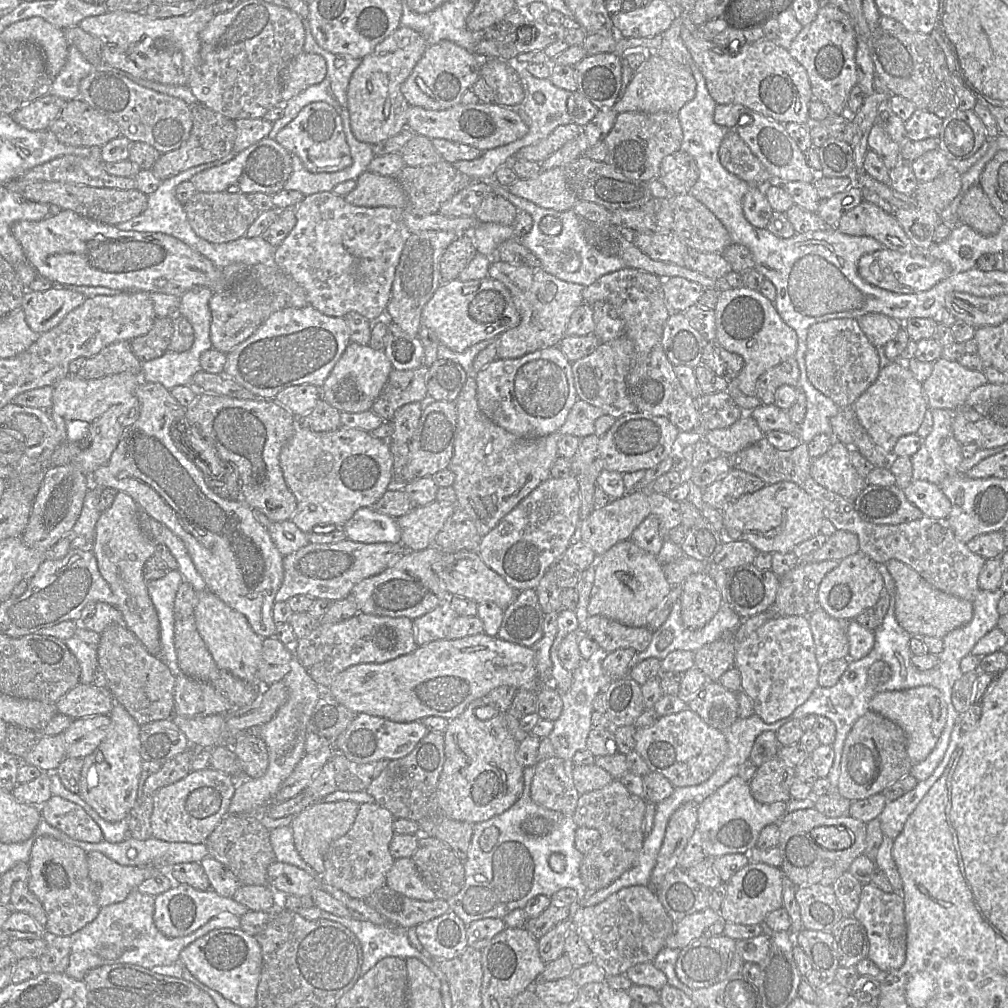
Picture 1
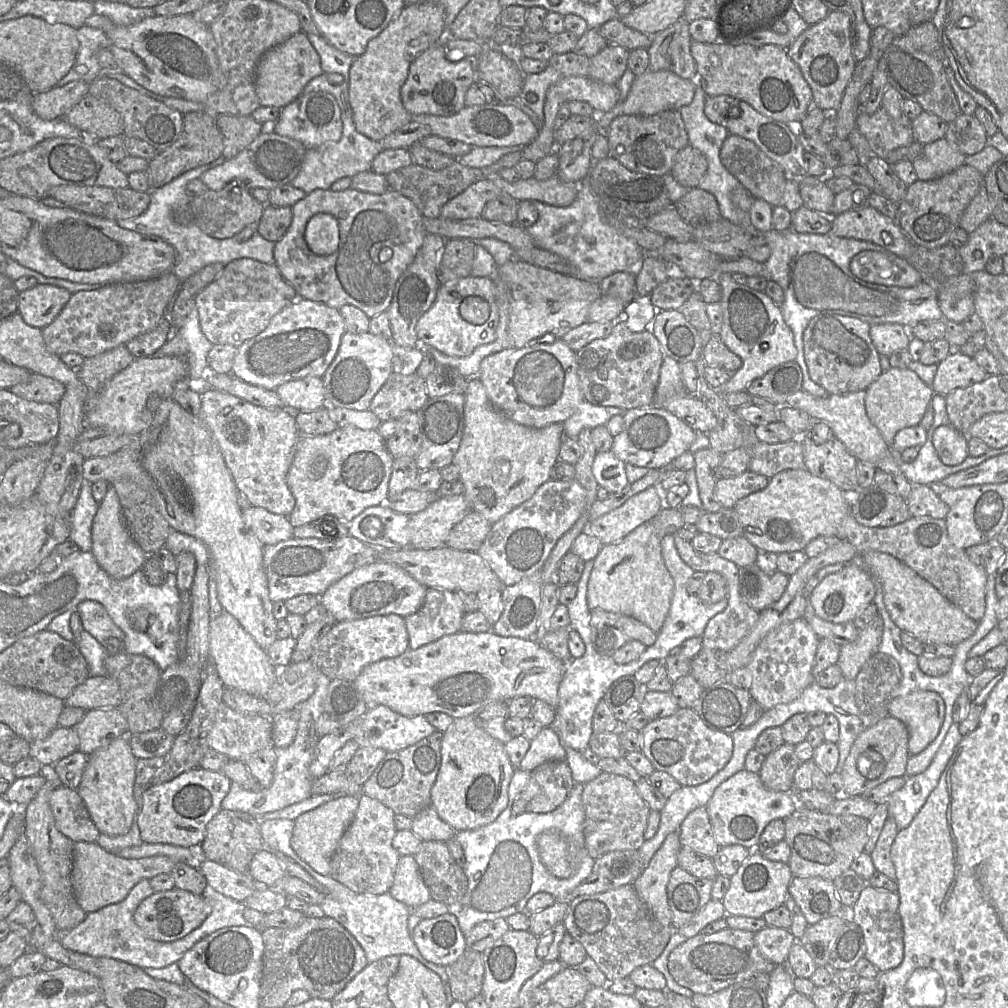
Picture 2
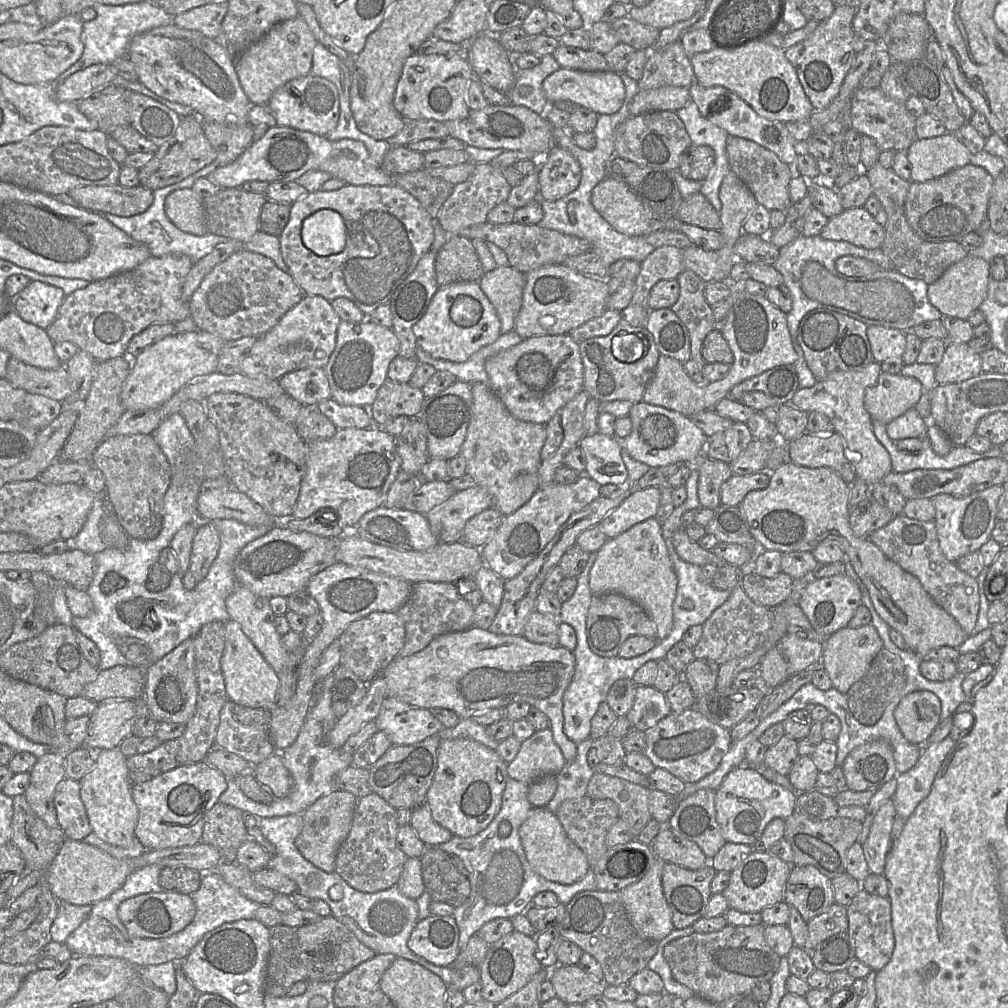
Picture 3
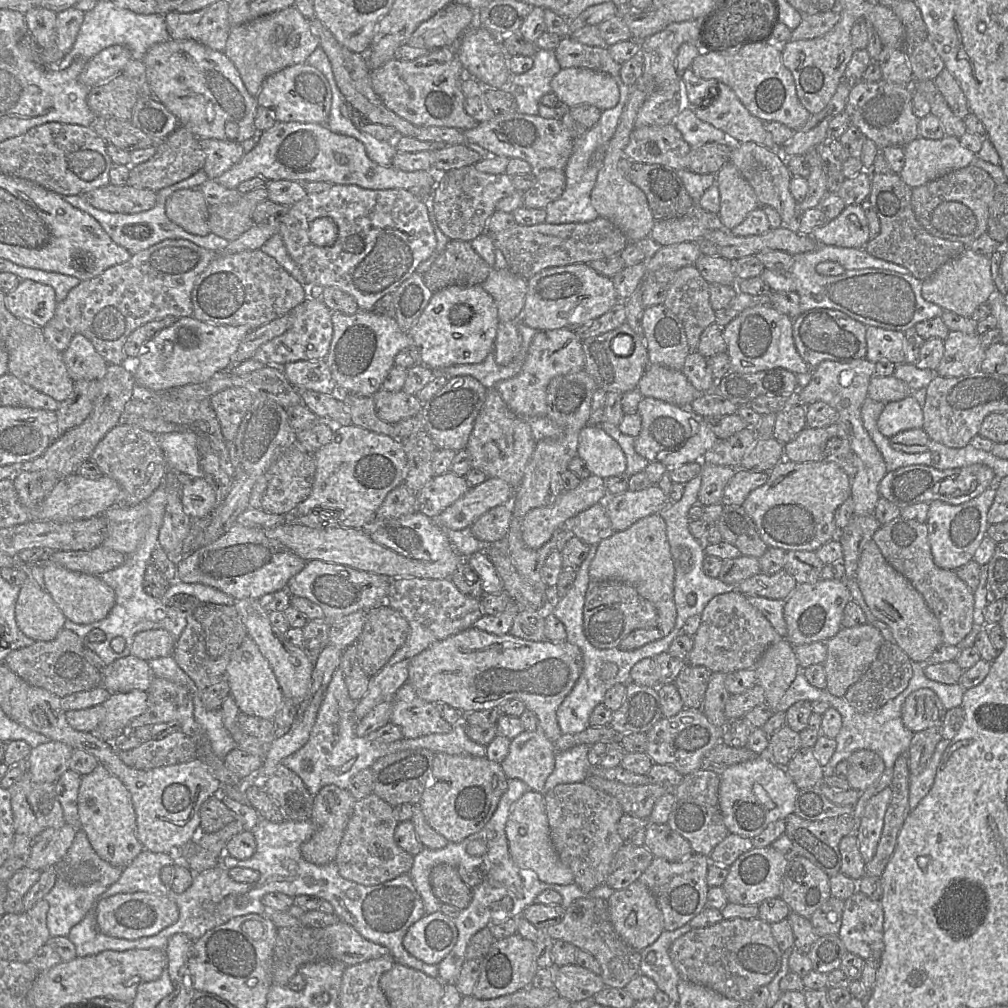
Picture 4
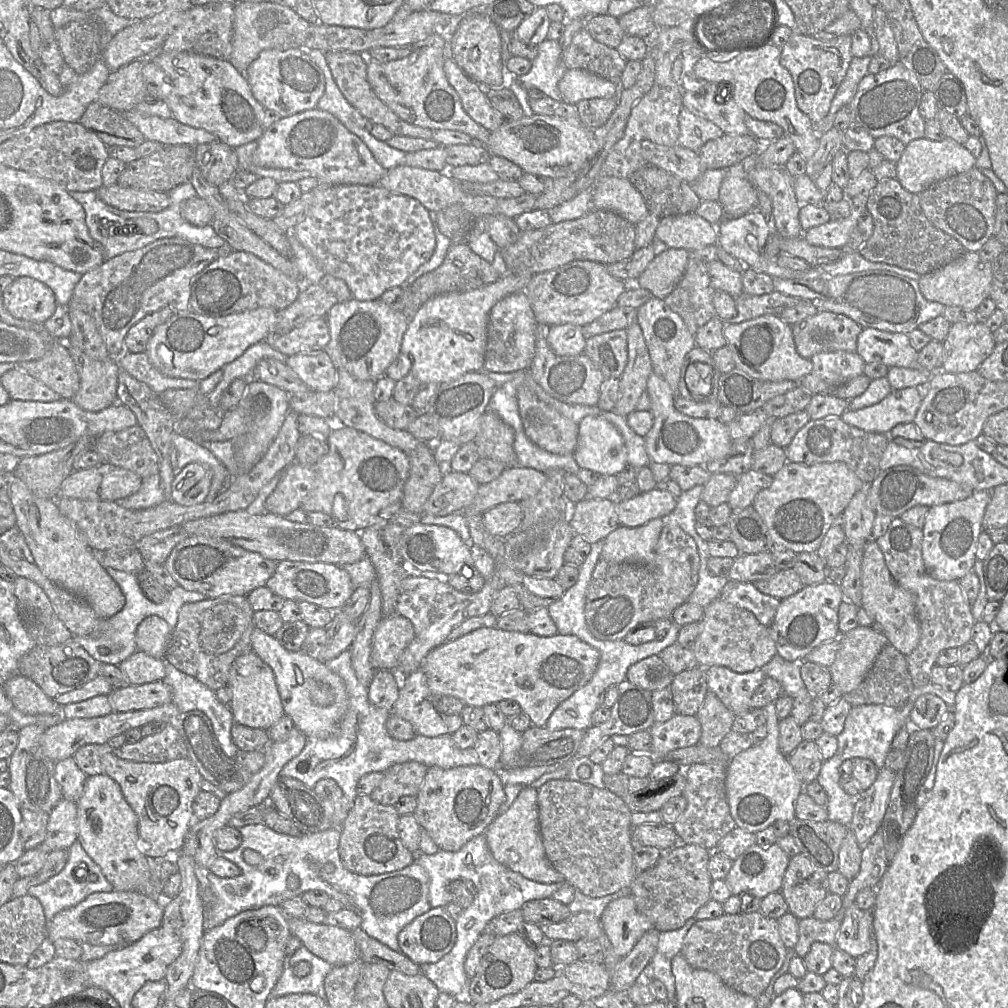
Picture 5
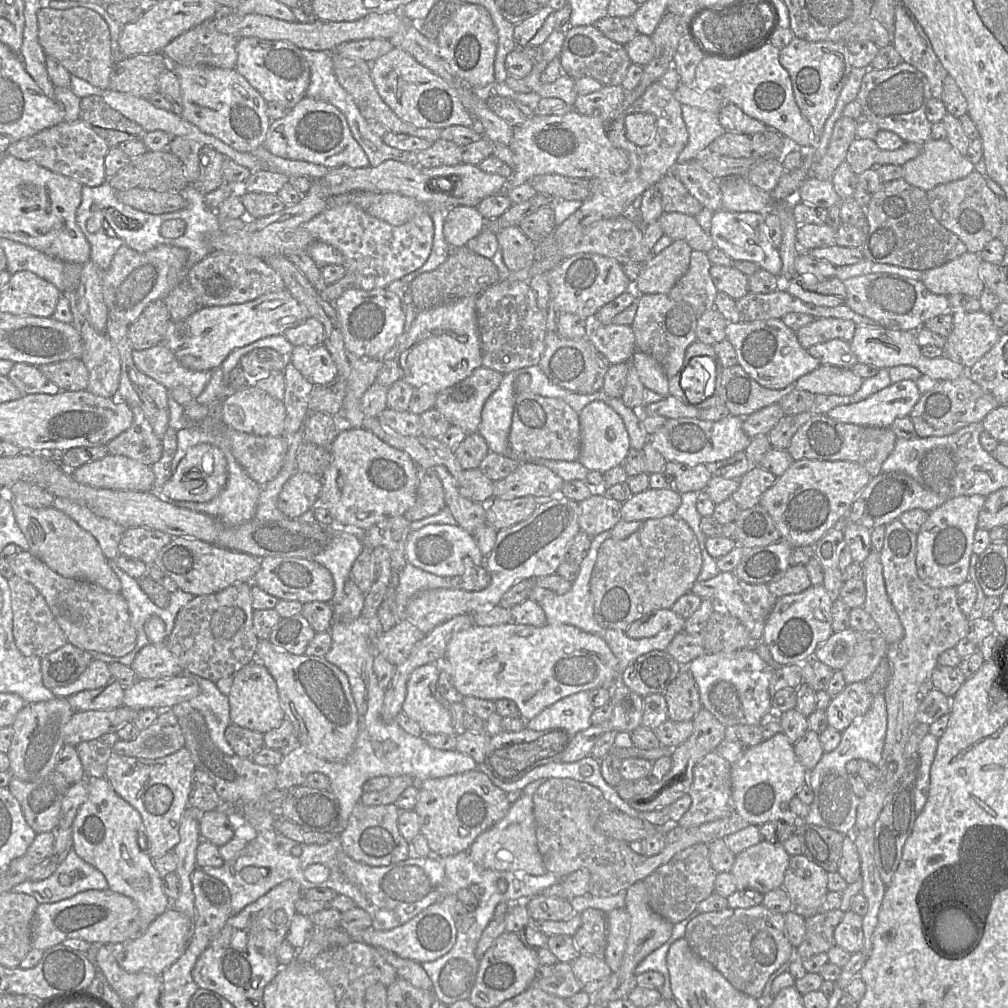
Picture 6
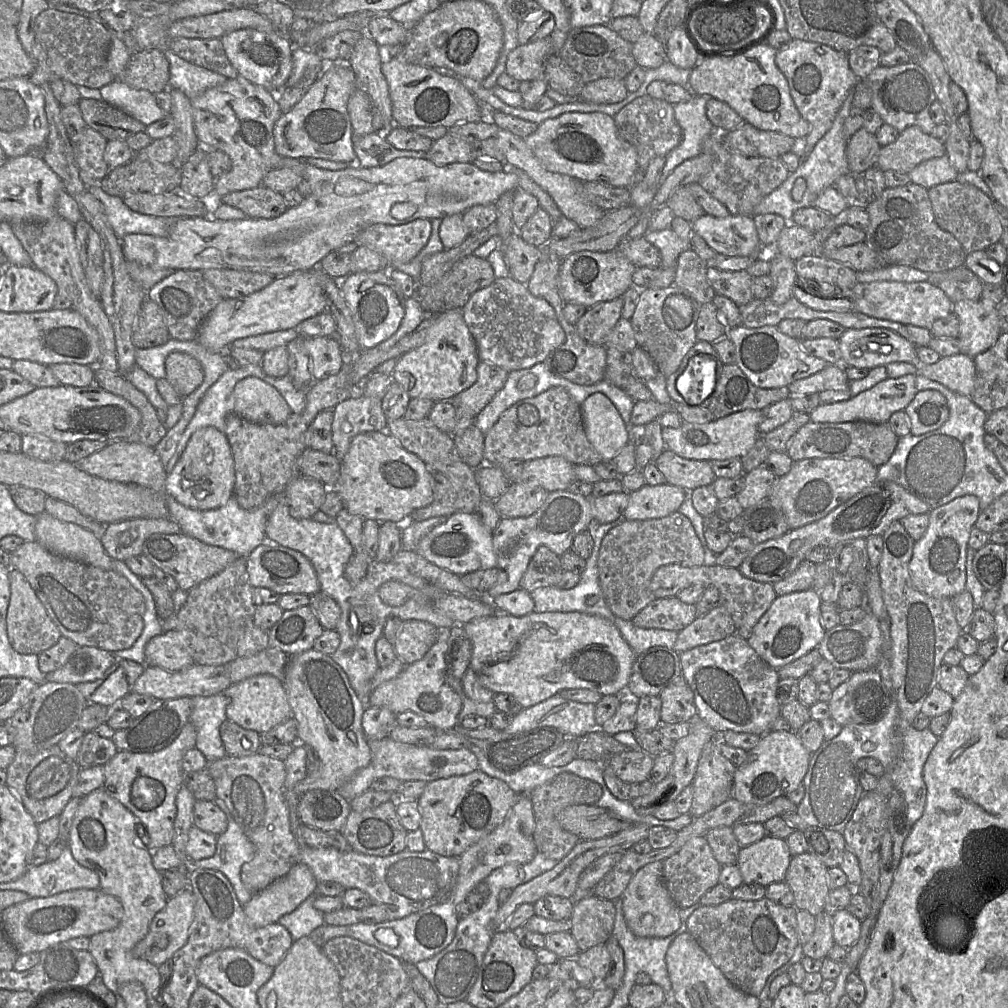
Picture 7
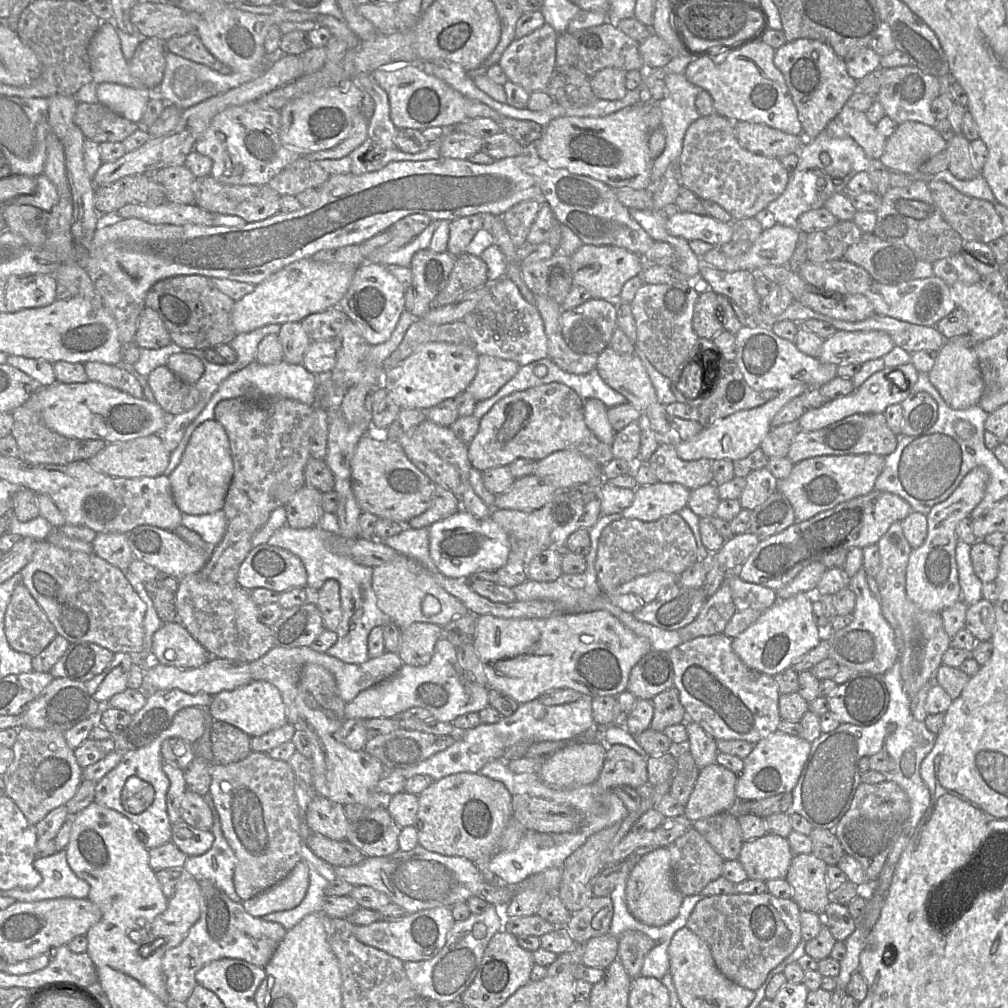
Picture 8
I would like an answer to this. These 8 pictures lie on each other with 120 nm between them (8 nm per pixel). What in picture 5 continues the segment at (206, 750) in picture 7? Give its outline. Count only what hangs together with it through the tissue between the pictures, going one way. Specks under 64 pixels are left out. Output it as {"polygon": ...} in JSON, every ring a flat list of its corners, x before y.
{"polygon":[[164,659,165,677,162,680,171,688,172,701,180,712,198,710,210,720,214,734,226,756,234,758,238,752,231,739,234,718,229,706,221,703,215,691,194,677,176,669]]}

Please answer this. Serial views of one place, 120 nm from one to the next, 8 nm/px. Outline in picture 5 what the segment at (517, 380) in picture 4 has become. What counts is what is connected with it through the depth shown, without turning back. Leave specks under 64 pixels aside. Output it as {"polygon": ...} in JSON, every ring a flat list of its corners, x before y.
{"polygon":[[560,324,548,327,547,341,553,352,560,356,583,353,587,339,582,332,582,327,574,324]]}

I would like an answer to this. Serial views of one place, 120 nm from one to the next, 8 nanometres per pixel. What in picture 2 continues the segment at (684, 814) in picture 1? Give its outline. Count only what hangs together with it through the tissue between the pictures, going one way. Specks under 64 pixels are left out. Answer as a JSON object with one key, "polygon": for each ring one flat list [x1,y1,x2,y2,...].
{"polygon":[[678,831,670,833,642,874,632,883,652,915,665,926,672,926,667,884,672,870,678,865,681,847]]}

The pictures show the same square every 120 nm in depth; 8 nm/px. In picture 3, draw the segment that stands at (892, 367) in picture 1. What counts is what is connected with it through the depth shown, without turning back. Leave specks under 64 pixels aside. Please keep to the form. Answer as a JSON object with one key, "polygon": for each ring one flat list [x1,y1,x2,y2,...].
{"polygon":[[881,372,877,382,867,388,864,405,872,421,887,425,914,408,923,392,921,382,914,377]]}

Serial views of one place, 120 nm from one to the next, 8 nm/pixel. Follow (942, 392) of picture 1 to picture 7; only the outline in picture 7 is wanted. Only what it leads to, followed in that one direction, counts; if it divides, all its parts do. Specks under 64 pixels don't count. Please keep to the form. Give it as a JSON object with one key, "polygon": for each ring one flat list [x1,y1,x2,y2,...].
{"polygon":[[982,299,960,300,952,304,952,312,959,319,960,353,974,358,996,343,1002,332,997,308,998,305]]}

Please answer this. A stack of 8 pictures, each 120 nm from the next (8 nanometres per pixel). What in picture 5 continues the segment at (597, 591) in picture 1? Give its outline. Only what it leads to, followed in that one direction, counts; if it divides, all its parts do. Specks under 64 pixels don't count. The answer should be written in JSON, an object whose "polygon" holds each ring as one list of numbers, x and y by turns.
{"polygon":[[661,518,638,527,620,525,604,539,600,558,614,563,653,565,655,547,662,528]]}

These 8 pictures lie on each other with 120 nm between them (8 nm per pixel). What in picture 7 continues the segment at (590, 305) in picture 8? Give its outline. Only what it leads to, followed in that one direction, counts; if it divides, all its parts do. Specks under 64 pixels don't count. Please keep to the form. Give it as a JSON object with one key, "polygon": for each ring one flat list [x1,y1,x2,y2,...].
{"polygon":[[622,297,587,308,575,324,578,335,590,344,605,346,607,336,622,318,622,309]]}

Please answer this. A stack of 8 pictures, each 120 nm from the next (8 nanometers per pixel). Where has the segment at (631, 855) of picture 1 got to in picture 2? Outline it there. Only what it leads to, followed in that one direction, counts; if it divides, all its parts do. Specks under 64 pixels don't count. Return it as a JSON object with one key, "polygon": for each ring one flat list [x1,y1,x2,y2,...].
{"polygon":[[602,772,584,785,582,802,586,819,614,824,615,836,609,844,609,852,637,850,643,845,651,809,641,797,635,782,624,776]]}

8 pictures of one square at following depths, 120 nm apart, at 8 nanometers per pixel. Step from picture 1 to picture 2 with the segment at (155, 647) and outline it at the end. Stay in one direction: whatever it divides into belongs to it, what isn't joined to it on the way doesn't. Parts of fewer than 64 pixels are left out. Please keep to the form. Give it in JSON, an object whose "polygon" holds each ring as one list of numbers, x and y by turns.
{"polygon":[[109,487,92,522,92,550,99,566,112,578,121,580,141,569,148,555,133,540,123,517,119,497,113,487]]}

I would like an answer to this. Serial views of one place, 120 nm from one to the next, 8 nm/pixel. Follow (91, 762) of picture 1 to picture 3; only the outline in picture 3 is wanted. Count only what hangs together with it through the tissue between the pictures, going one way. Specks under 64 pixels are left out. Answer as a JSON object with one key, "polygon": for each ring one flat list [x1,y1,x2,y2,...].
{"polygon":[[118,748,94,752,95,765,79,781,80,797,92,833,109,845,129,847,135,841,138,810,131,795,132,783,128,775,126,757]]}

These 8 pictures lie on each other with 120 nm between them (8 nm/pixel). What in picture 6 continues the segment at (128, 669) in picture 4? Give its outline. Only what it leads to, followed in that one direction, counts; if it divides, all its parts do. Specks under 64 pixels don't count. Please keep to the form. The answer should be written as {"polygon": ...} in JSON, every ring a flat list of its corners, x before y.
{"polygon":[[166,643,144,646,130,665,137,680,171,678,184,672]]}

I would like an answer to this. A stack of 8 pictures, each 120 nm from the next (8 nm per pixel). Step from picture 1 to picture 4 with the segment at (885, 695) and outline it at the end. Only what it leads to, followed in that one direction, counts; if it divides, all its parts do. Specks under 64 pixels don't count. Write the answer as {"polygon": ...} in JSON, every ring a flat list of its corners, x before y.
{"polygon":[[922,688,905,700,901,716,904,726,913,733,941,725,946,709,935,692]]}

